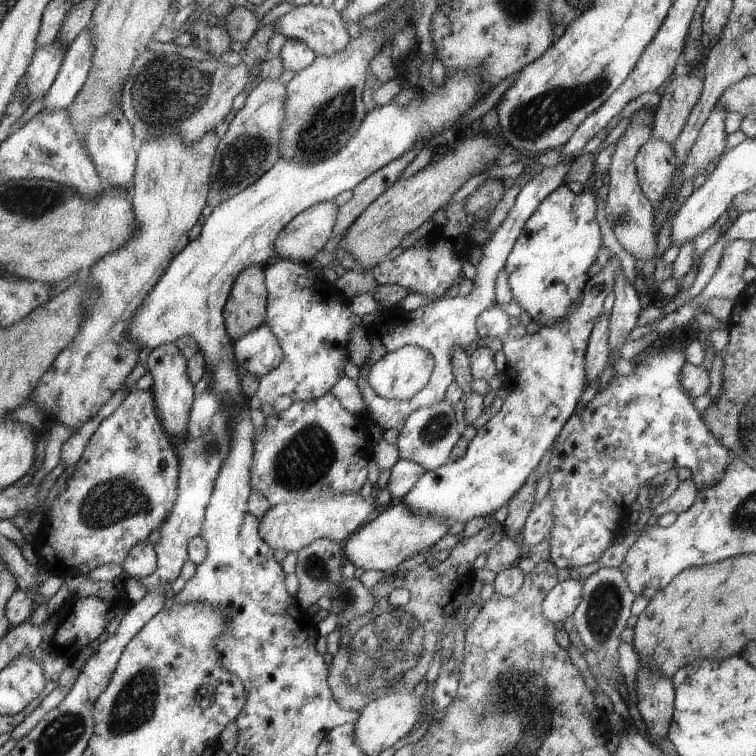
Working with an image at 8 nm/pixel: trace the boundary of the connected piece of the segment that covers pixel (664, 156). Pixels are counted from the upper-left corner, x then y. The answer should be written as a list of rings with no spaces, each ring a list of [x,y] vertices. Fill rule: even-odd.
[[[650,137],[640,152],[636,154],[639,185],[644,196],[653,205],[659,205],[666,197],[676,170],[676,153],[674,148],[664,142]]]

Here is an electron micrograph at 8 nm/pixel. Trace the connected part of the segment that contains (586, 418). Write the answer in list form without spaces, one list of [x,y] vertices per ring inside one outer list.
[[[678,337],[664,346],[644,350],[634,362],[632,374],[621,376],[614,373],[606,386],[586,406],[576,410],[563,426],[552,445],[552,457],[545,472],[551,482],[549,494],[554,500],[554,526],[549,549],[550,560],[556,568],[572,569],[600,560],[604,551],[620,540],[620,532],[634,517],[630,507],[636,502],[638,490],[655,476],[684,466],[691,471],[692,482],[698,490],[706,490],[724,478],[733,459],[732,452],[712,436],[704,412],[694,406],[694,400],[680,384],[684,364],[686,353]]]

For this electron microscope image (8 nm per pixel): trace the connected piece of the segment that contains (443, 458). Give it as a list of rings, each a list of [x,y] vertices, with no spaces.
[[[438,402],[434,406],[424,406],[412,413],[399,430],[398,456],[400,460],[408,460],[414,464],[420,464],[426,472],[430,472],[451,462],[451,454],[456,442],[461,437],[461,425],[455,416],[454,405]]]

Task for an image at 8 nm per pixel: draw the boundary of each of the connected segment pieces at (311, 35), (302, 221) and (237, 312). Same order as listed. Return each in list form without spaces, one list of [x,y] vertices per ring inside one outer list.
[[[312,3],[298,5],[288,14],[280,16],[272,23],[276,33],[283,34],[287,38],[292,38],[292,40],[298,40],[298,42],[304,42],[317,56],[332,56],[336,52],[342,52],[342,50],[346,50],[346,46],[350,42],[350,35],[348,35],[342,15],[334,7],[325,7]]]
[[[334,201],[321,202],[304,210],[276,238],[276,256],[292,262],[314,264],[314,256],[332,236],[339,206]]]
[[[254,264],[240,272],[223,313],[234,343],[266,322],[266,286],[262,268]]]

